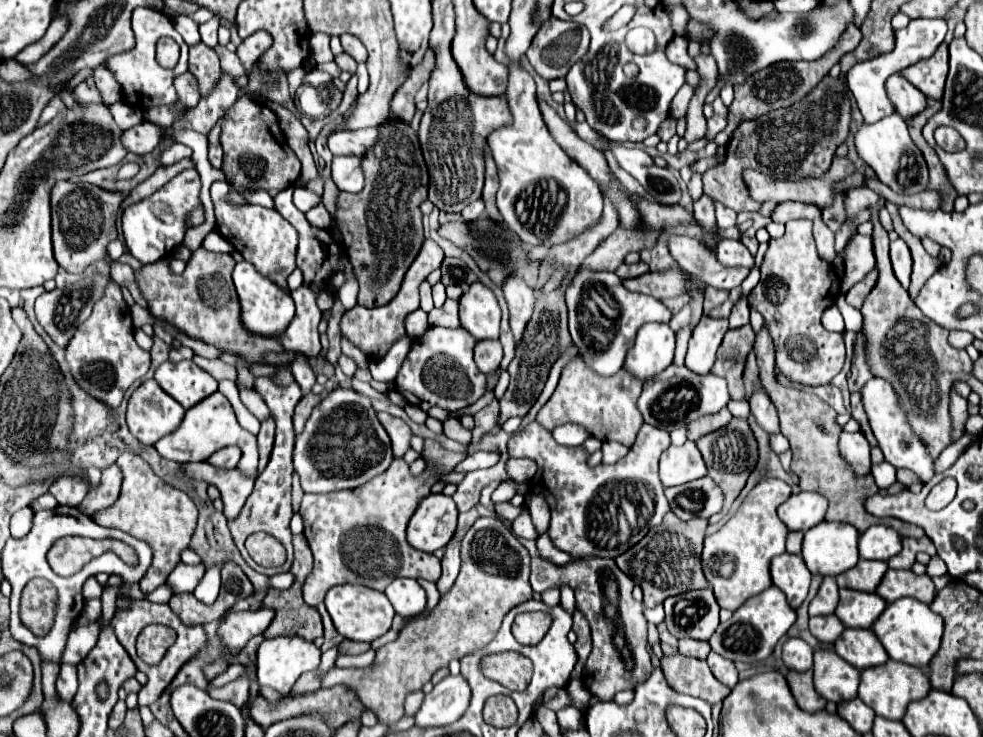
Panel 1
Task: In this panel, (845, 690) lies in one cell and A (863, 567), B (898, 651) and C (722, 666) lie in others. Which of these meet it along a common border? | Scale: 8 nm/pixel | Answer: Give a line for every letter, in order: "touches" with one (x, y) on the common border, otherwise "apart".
A: apart
B: apart
C: apart

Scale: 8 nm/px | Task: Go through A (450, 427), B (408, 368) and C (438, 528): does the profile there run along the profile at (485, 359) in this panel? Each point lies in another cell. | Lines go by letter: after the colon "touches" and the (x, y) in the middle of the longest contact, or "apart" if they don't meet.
A: apart
B: touches (474, 360)
C: apart

